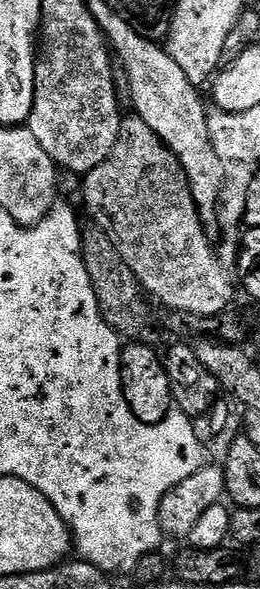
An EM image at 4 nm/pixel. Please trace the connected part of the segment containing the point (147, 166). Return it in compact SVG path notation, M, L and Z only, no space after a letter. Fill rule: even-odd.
M137 116L123 117L118 139L110 155L85 174L82 191L85 209L90 209L90 214L94 217L91 218L93 225L100 227L116 244L124 264L132 268L143 291L155 303L163 302L170 312L179 310L205 318L223 313L221 310L229 304L230 297L234 294L230 274L222 267L221 260L210 247L210 238L206 235L207 227L202 221L202 215L198 213L194 197L190 195L182 165L172 151L155 136L152 128L144 124L144 120Z

